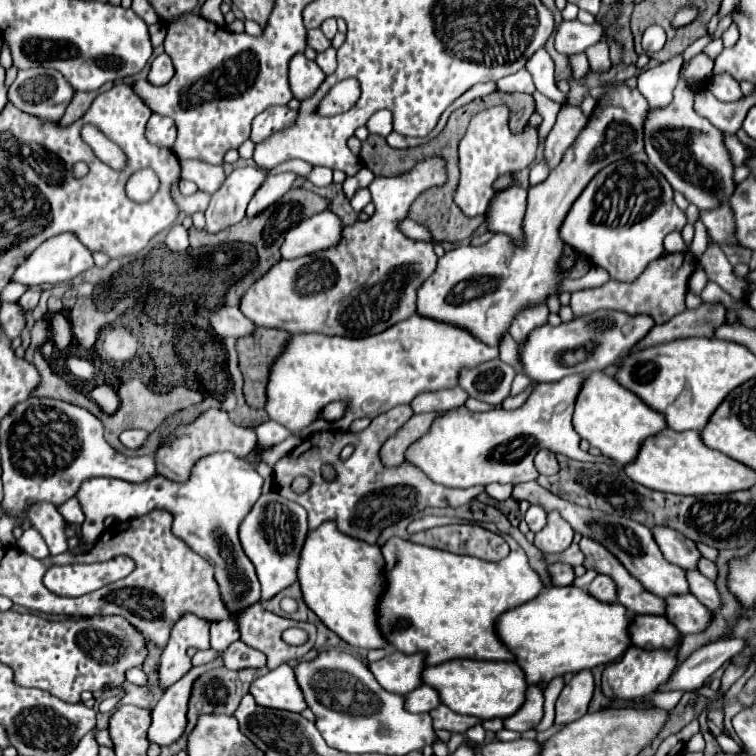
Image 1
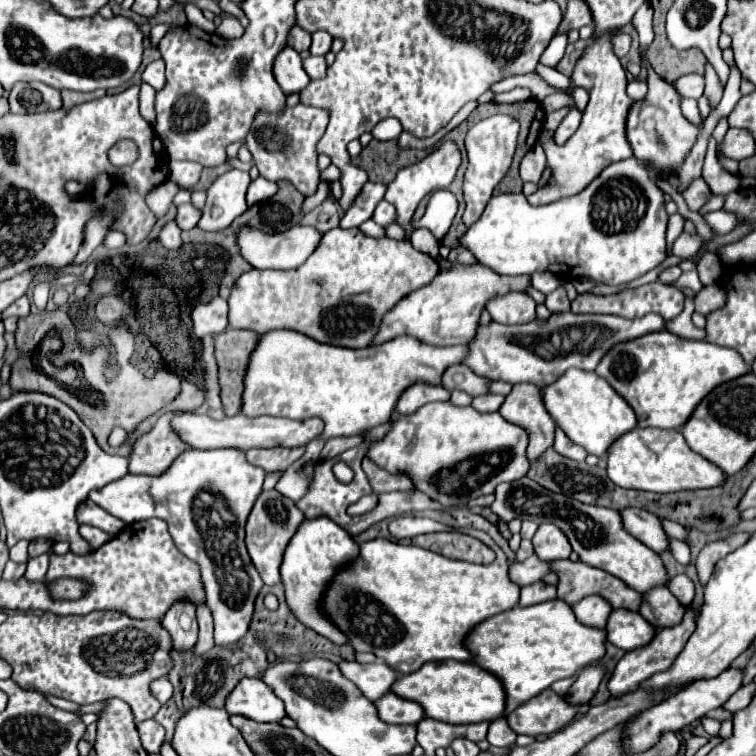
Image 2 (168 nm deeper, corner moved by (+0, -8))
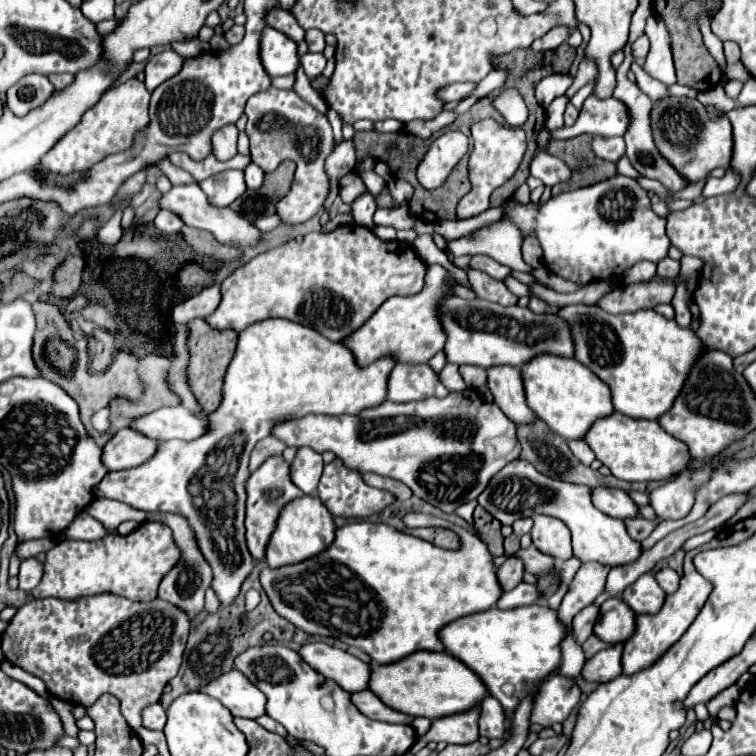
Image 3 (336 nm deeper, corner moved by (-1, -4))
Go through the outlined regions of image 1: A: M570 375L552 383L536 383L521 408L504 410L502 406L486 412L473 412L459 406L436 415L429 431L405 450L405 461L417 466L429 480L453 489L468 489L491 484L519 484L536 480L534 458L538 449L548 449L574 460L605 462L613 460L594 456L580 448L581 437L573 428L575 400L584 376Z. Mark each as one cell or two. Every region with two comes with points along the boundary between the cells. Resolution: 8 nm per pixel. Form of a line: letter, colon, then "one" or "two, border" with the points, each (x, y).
A: one

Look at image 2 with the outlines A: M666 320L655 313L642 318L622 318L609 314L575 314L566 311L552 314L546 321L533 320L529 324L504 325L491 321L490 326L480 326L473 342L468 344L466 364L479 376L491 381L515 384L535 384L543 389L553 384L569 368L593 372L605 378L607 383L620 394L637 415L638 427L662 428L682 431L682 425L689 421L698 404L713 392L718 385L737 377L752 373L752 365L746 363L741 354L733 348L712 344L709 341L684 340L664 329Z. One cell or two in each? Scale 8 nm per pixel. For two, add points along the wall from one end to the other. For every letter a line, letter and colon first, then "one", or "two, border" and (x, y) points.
A: two, border (663, 329), (617, 343), (601, 358), (595, 370)

